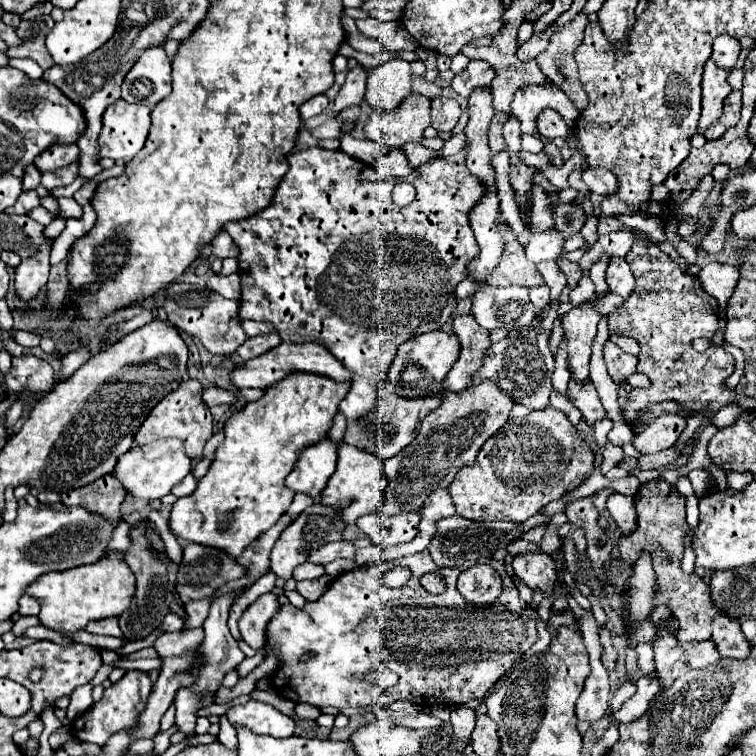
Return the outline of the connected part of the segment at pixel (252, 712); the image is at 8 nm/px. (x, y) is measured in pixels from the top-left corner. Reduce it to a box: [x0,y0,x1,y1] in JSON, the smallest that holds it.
[225,700,295,738]

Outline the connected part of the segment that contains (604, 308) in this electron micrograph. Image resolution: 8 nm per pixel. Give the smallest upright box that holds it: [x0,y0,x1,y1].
[597,292,625,316]

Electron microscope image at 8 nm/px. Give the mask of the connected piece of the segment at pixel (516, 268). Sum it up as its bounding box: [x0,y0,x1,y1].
[489,228,543,288]

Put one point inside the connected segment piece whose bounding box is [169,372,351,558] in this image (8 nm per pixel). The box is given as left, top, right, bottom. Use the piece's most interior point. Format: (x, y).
(243, 494)

